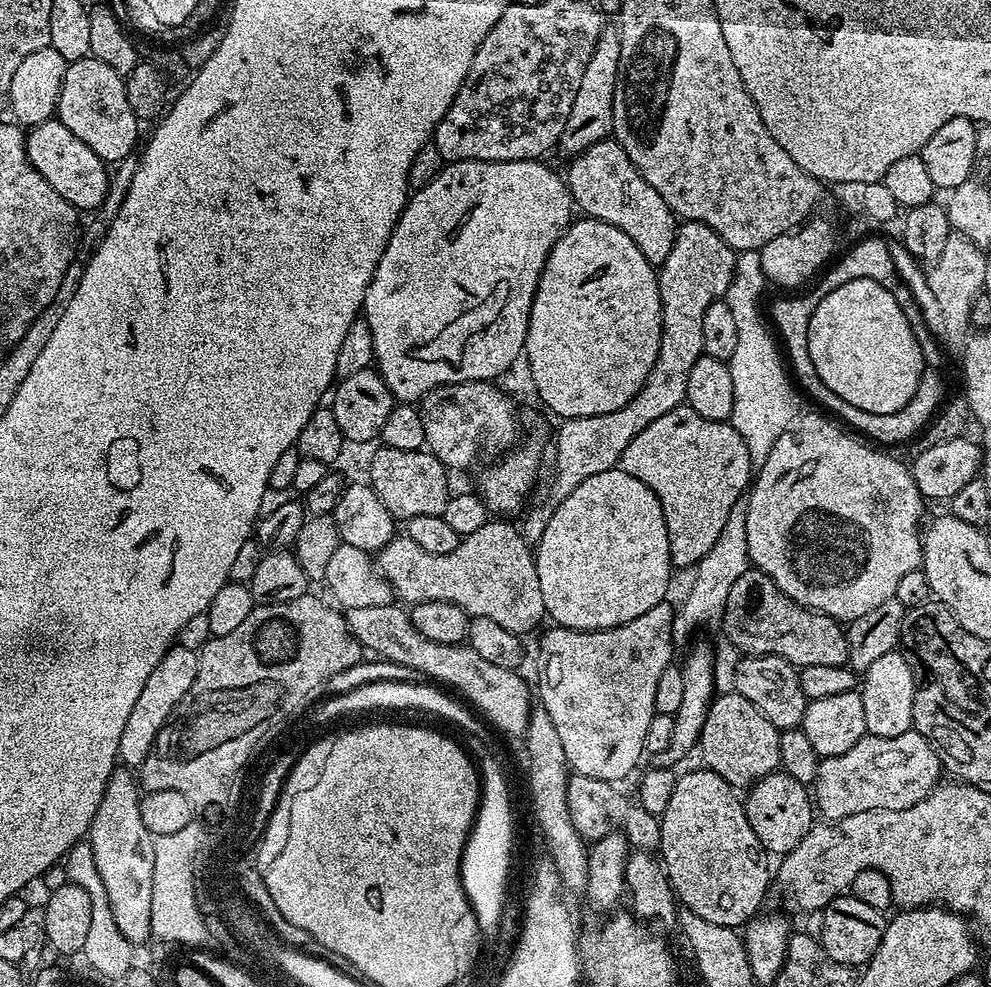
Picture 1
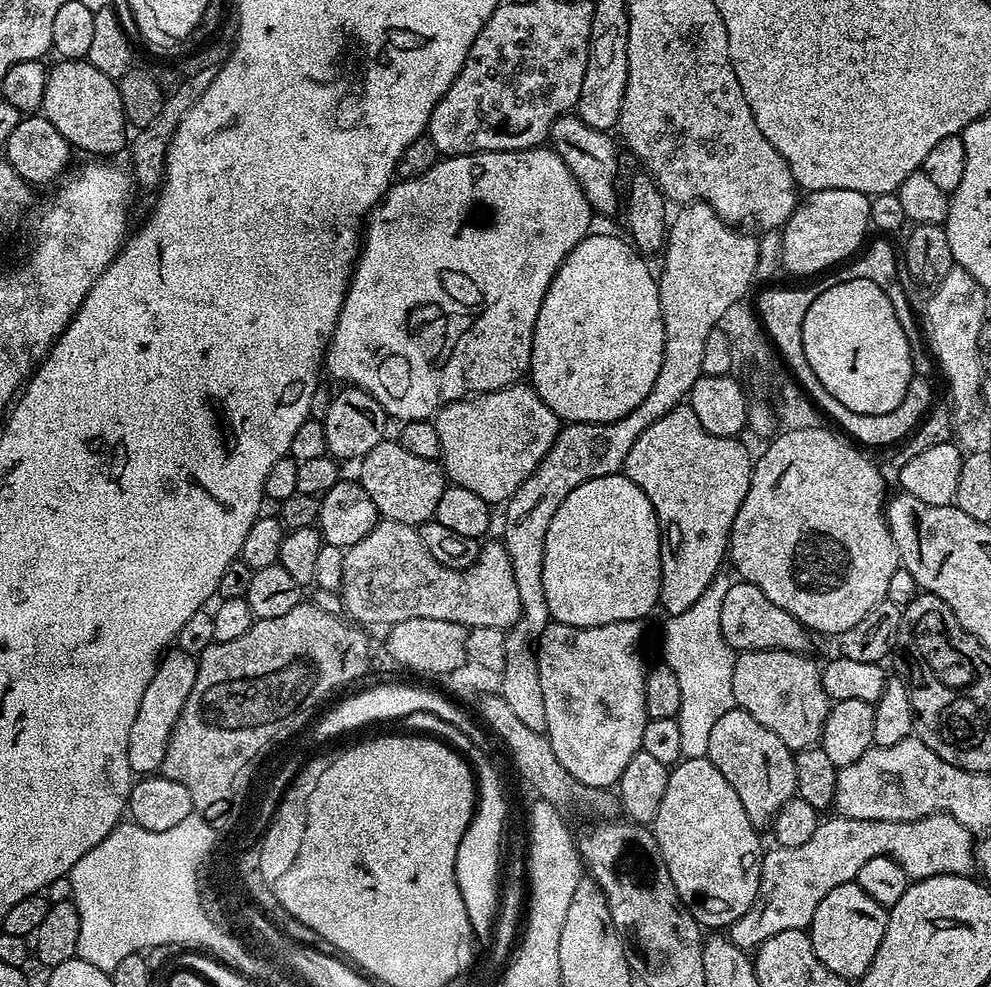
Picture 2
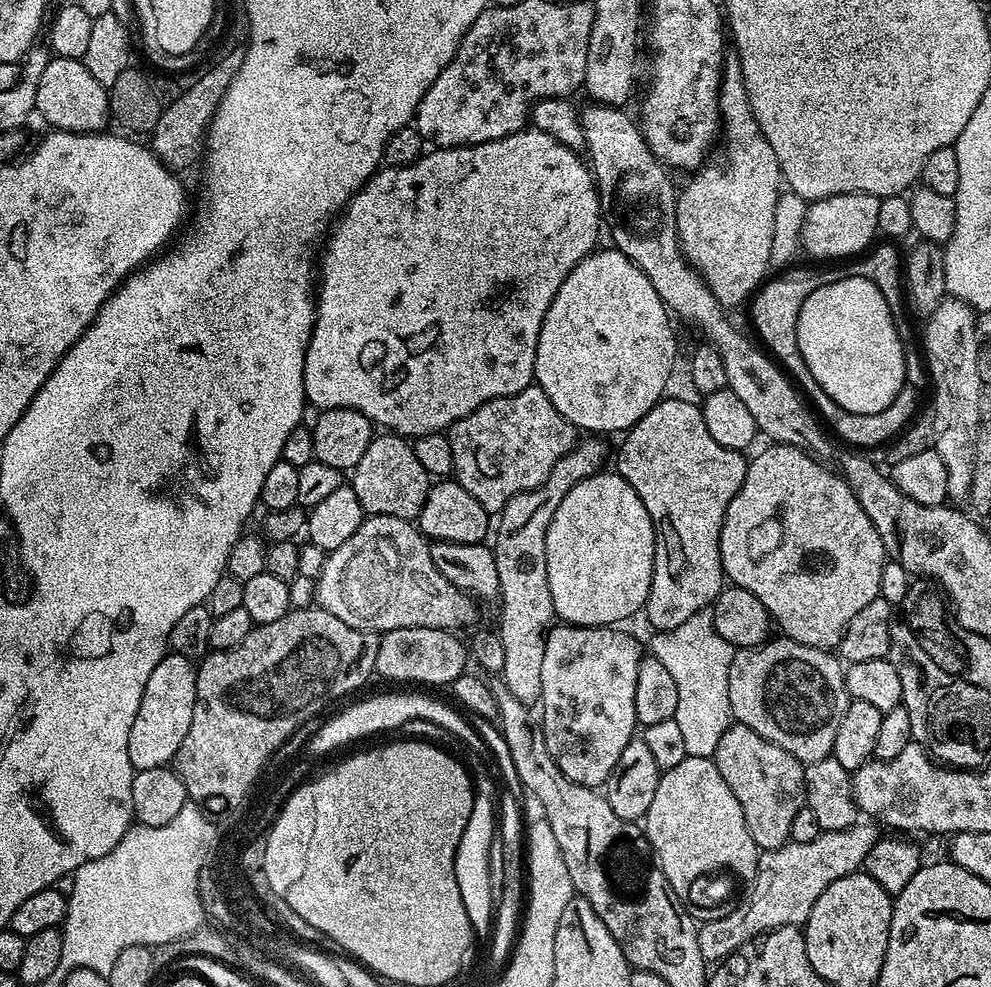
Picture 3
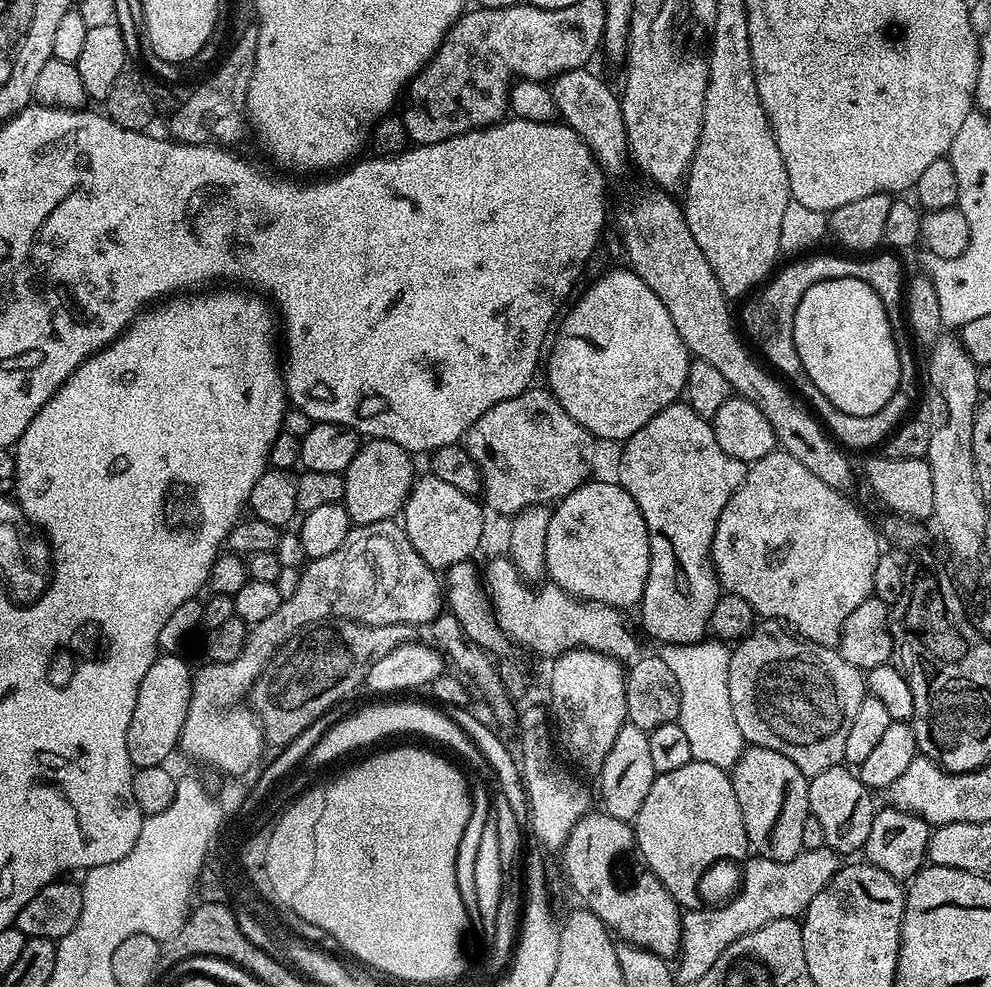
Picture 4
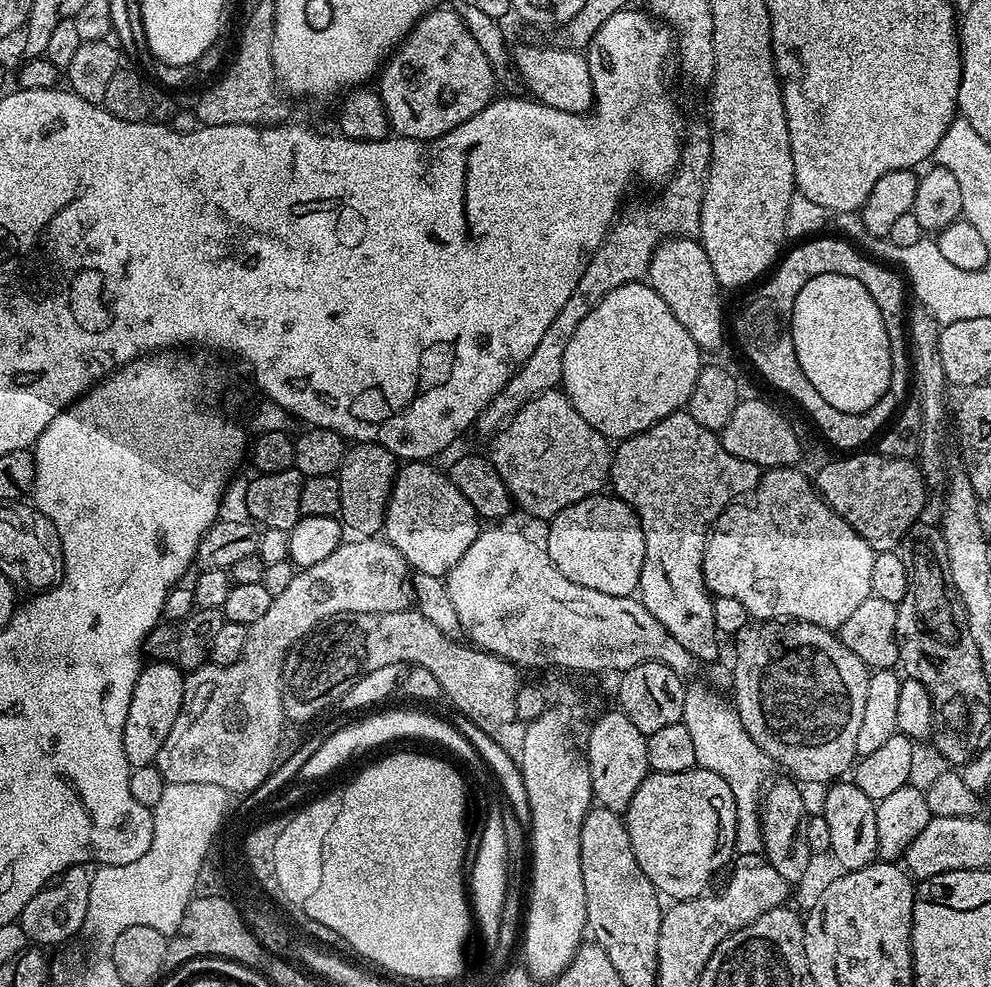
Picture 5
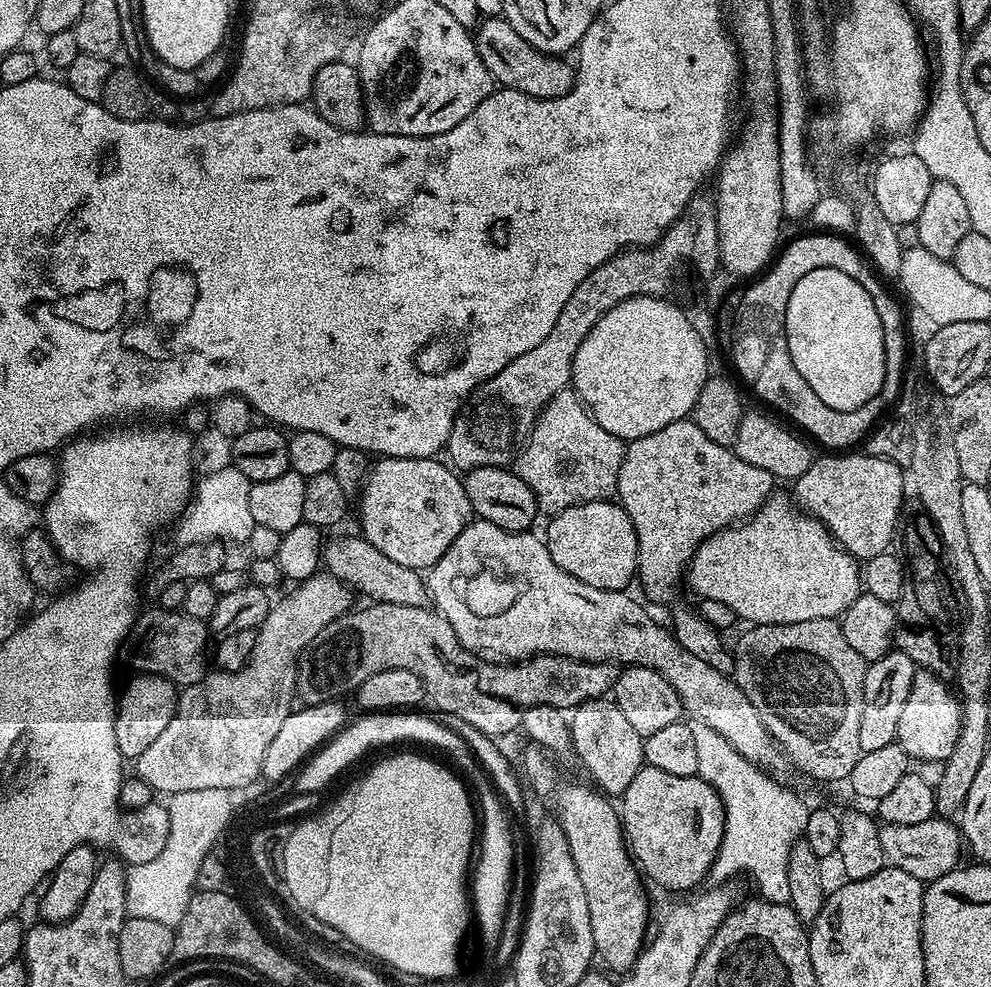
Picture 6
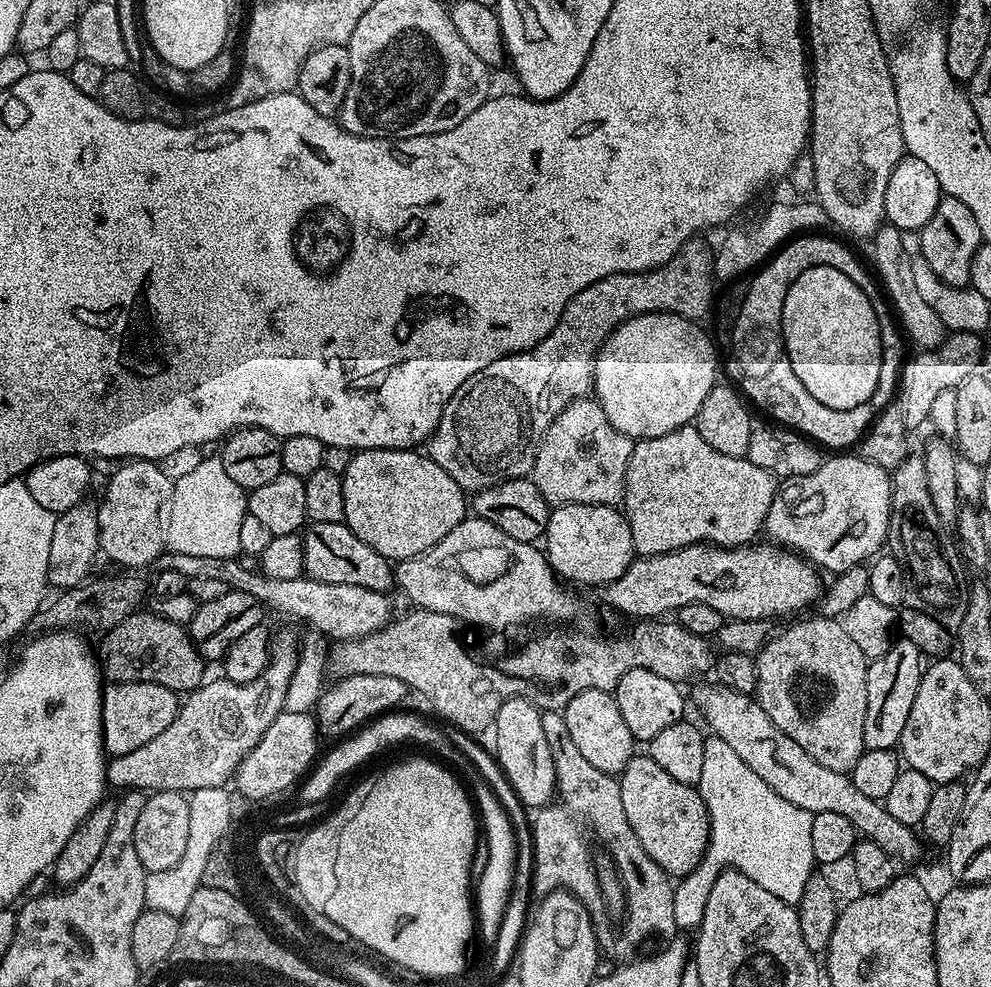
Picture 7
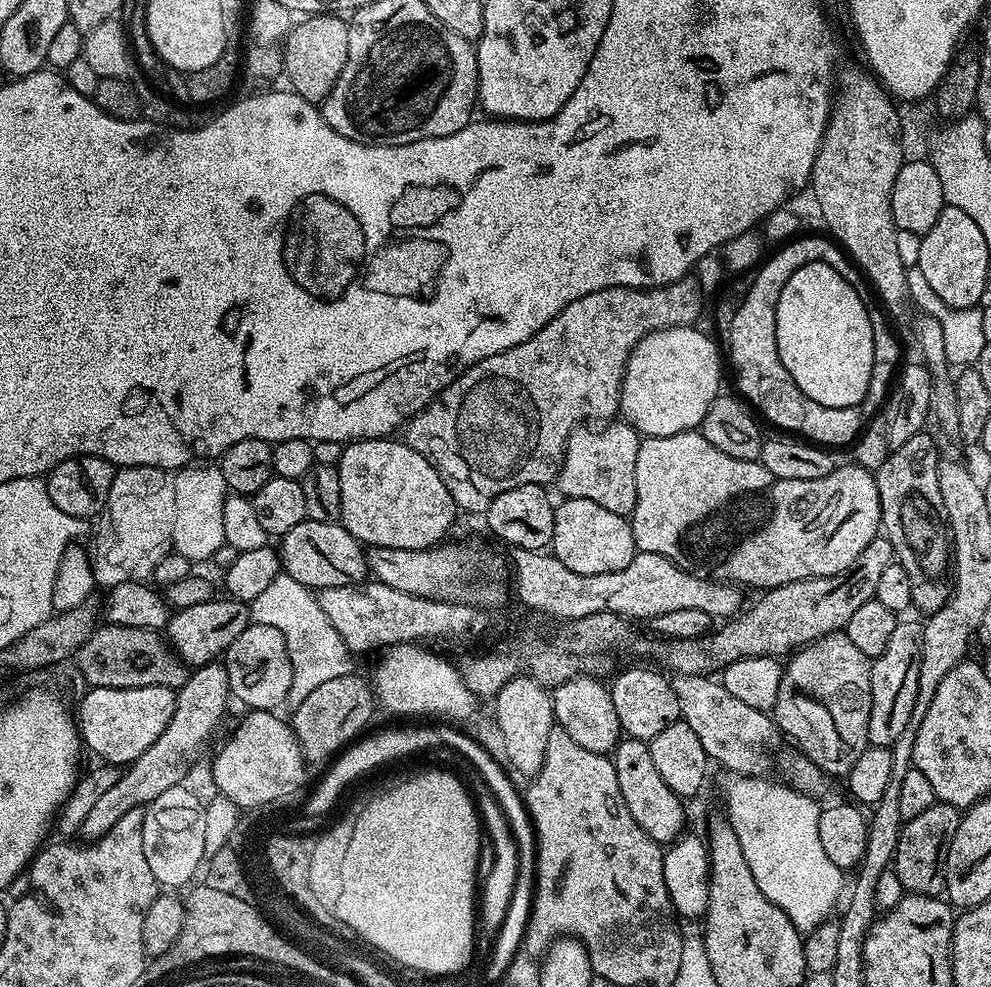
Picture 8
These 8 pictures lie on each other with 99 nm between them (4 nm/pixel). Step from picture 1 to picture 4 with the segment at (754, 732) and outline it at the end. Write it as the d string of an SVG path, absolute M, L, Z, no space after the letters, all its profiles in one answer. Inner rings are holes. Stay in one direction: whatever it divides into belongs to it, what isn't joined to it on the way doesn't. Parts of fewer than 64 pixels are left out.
M751 745L730 770L735 797L742 811L749 849L771 861L792 861L803 851L802 828L809 813L809 777L790 758Z

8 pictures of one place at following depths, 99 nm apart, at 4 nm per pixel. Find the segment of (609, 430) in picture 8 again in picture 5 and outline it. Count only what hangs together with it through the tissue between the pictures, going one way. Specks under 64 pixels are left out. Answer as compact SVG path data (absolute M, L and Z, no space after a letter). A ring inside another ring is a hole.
M560 390L543 392L522 405L490 444L492 465L506 482L513 505L543 522L566 506L603 493L610 480L613 449L608 437L594 430Z

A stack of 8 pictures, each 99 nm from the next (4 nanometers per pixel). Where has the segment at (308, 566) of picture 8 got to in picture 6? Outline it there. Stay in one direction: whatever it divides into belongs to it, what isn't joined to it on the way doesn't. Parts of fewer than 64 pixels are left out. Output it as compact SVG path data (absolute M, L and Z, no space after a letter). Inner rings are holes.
M340 536L325 543L322 562L329 575L342 581L351 589L362 592L369 601L380 604L418 606L427 608L431 603L427 583L423 575L414 568L401 566L382 554L362 536Z

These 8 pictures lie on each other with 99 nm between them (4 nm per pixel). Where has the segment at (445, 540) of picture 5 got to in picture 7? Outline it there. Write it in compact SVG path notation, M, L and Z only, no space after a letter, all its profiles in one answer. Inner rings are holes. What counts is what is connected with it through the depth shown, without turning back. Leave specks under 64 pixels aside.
M361 448L353 451L350 466L342 475L342 494L346 494L344 523L389 562L420 556L466 519L464 489L423 451Z

